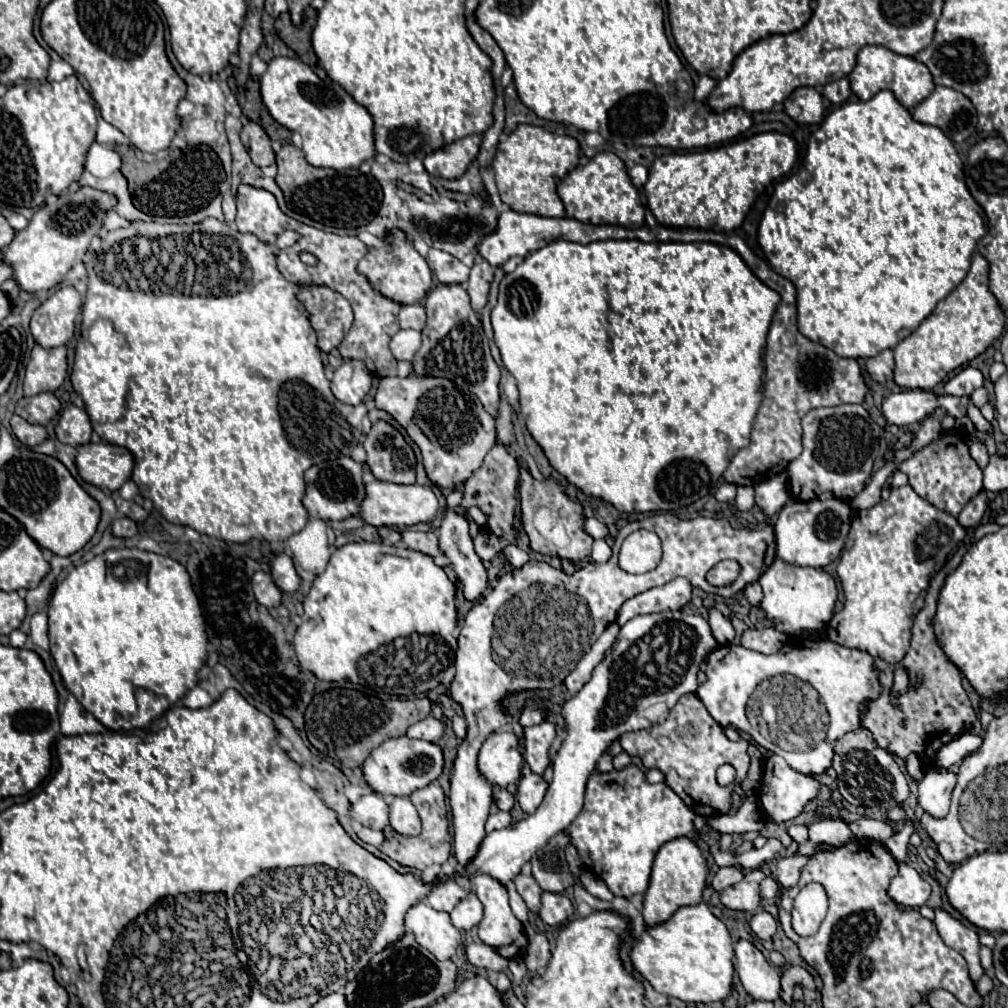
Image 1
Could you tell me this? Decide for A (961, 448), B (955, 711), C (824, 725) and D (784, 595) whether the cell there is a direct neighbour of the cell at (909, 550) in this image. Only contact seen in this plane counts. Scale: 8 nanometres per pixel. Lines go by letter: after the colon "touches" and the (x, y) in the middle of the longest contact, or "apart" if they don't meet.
A: touches (930, 502)
B: touches (909, 646)
C: touches (850, 647)
D: touches (829, 621)

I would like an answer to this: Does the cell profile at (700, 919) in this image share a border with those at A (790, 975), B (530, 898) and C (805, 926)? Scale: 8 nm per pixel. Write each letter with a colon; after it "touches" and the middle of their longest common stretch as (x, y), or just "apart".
A: apart
B: apart
C: apart

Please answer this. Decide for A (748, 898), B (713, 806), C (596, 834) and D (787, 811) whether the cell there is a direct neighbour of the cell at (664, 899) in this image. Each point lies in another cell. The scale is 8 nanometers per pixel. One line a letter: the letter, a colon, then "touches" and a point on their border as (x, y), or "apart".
A: apart
B: apart
C: touches (655, 857)
D: apart

